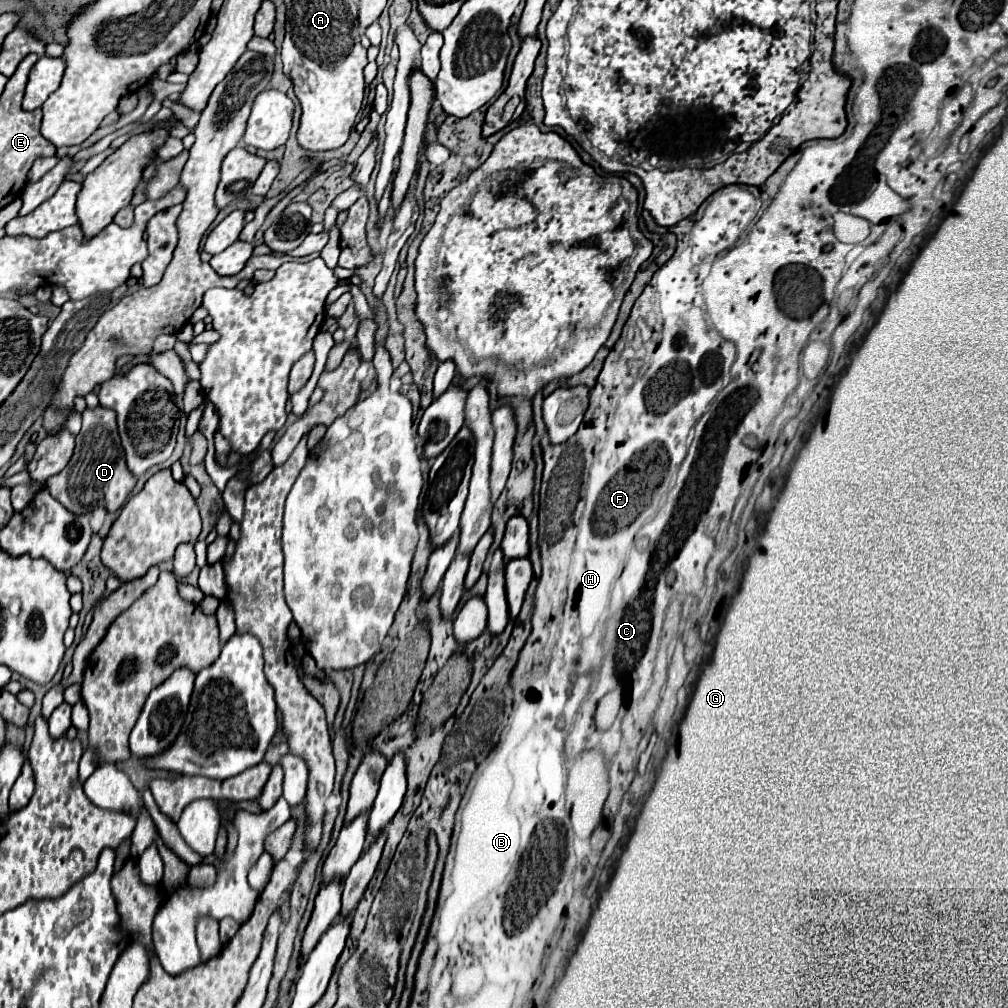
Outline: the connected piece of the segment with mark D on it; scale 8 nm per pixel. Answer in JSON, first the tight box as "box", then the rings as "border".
{"box":[46,408,136,514],"border":[[[86,408],[82,412],[82,430],[76,436],[76,450],[68,466],[46,480],[50,494],[74,514],[86,514],[96,506],[104,506],[108,512],[122,508],[136,484],[136,476],[126,466],[126,454],[118,436],[116,412],[110,408]]]}

